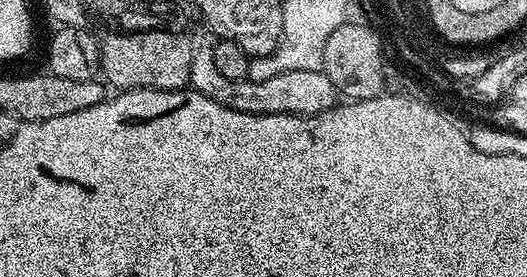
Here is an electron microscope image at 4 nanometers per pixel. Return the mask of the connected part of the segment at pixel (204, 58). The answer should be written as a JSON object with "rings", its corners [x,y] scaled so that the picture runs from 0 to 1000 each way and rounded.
{"rings":[[[387,137],[370,141],[364,166],[359,307],[362,321],[397,347],[410,372],[438,397],[482,415],[562,412],[596,415],[628,397],[639,379],[641,343],[626,282],[609,253],[535,260],[512,274],[507,289],[474,292],[471,285],[436,289],[412,249],[406,220],[406,162]]]}

